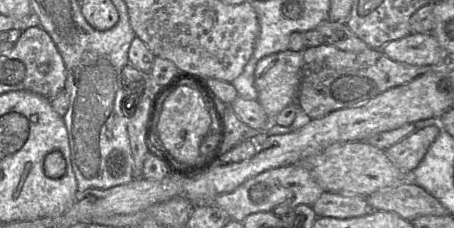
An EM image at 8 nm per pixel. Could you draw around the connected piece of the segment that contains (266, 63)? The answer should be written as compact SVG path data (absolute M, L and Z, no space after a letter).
M286 50L262 58L255 69L257 101L272 120L287 106L297 103L302 76L302 52Z

